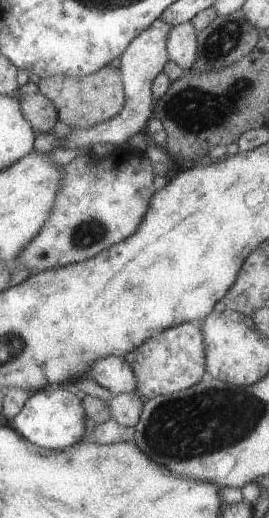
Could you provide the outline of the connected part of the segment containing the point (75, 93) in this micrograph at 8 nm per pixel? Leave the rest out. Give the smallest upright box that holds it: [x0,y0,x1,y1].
[39,68,126,129]

